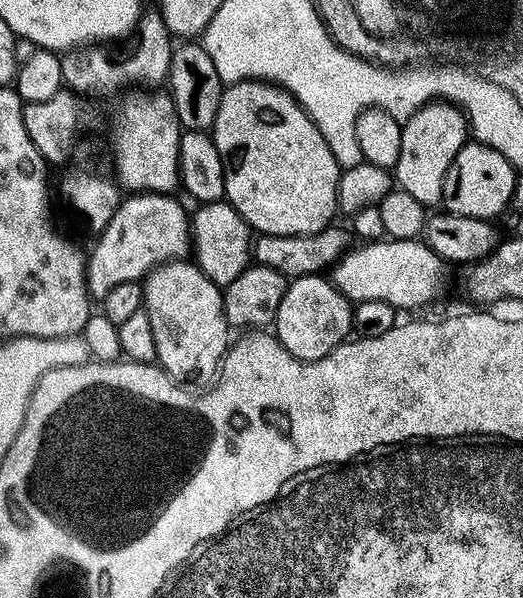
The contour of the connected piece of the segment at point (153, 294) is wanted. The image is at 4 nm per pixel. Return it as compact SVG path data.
M186 259L168 261L146 274L142 304L156 338L157 364L171 377L213 378L217 374L232 341L232 326L226 321L222 295L220 286Z

